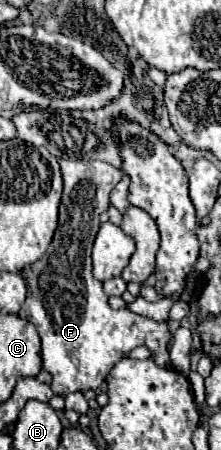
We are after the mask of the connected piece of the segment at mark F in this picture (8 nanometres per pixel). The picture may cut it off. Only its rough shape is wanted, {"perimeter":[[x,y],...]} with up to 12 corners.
{"perimeter":[[60,160],[46,254],[22,270],[54,394],[96,390],[132,348],[170,368],[168,322],[92,276],[122,170]]}

